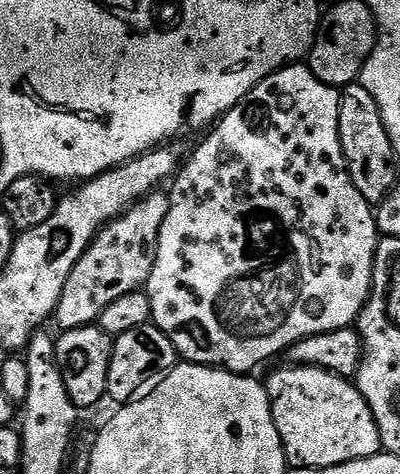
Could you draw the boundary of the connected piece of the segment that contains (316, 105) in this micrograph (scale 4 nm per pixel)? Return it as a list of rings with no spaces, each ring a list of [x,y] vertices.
[[[288,64],[261,80],[261,84],[248,92],[244,101],[237,103],[219,119],[211,132],[196,150],[194,147],[190,151],[173,179],[172,190],[169,190],[169,216],[165,216],[165,224],[161,224],[153,272],[147,281],[145,293],[149,296],[151,322],[165,332],[165,336],[169,336],[176,355],[182,361],[230,370],[232,374],[247,374],[255,372],[262,362],[277,357],[279,353],[280,357],[293,344],[309,336],[340,330],[358,319],[361,308],[371,295],[373,264],[381,235],[375,226],[372,203],[367,202],[361,192],[357,192],[357,184],[353,184],[351,174],[347,171],[339,135],[339,90],[318,79],[307,64]]]

